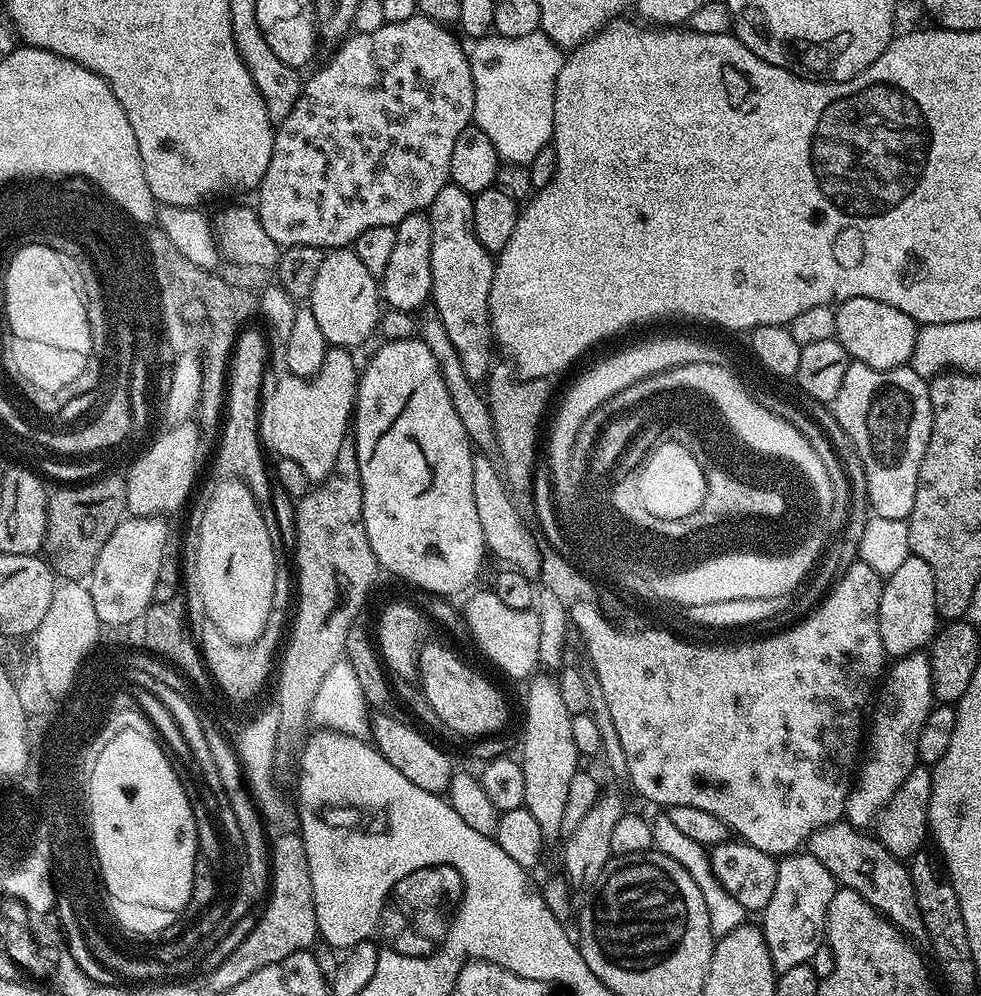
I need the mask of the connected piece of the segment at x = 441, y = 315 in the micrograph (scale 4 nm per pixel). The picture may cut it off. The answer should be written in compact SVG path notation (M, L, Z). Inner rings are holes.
M448 183L442 190L438 190L438 198L426 209L426 215L430 222L430 230L434 230L434 238L430 241L430 270L432 271L431 303L436 303L435 315L445 327L446 334L450 338L461 359L462 368L466 378L473 382L480 382L487 377L489 368L494 363L494 337L492 326L488 322L488 303L490 302L490 286L494 278L493 253L487 252L478 242L474 234L474 210L472 209L473 193L462 190L454 183Z

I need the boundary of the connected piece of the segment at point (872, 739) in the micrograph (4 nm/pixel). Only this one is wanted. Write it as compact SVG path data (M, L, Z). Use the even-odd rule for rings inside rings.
M921 650L893 659L883 677L882 687L874 700L876 713L873 716L871 713L870 727L866 732L866 751L863 753L862 763L848 798L844 801L844 816L847 823L854 828L871 829L881 810L890 802L890 798L894 798L897 790L918 767L918 738L934 707L932 667L928 658L929 653Z

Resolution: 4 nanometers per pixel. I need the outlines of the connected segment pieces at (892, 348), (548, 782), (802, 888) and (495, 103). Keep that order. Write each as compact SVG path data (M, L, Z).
M850 298L841 300L836 308L835 340L844 347L855 363L865 364L874 370L890 370L905 367L911 361L918 325L910 318L910 314L902 314L894 306L886 302L878 302L874 298Z
M536 674L527 681L528 693L524 696L524 777L526 778L526 798L524 807L534 814L538 826L542 828L545 841L552 842L555 836L561 835L562 813L566 810L566 794L570 790L570 778L578 771L578 753L574 744L571 722L573 713L566 710L566 702L562 702L560 681L552 674Z
M789 854L777 863L777 885L762 909L762 931L777 973L811 962L814 950L825 943L828 907L837 887L830 870L810 854Z
M541 31L534 34L525 34L522 38L502 38L495 34L489 34L479 37L473 44L476 45L470 48L470 59L472 61L472 85L474 86L472 118L475 127L480 128L482 134L486 134L486 138L490 138L490 142L494 142L494 150L500 155L501 161L527 166L531 164L534 154L538 154L538 150L549 147L552 138L552 128L554 127L554 90L556 89L556 79L560 73L560 67L563 66L566 59L565 53L552 43L552 39L546 33Z

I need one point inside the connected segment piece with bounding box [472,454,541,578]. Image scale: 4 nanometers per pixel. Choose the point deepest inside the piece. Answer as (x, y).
(505, 534)

